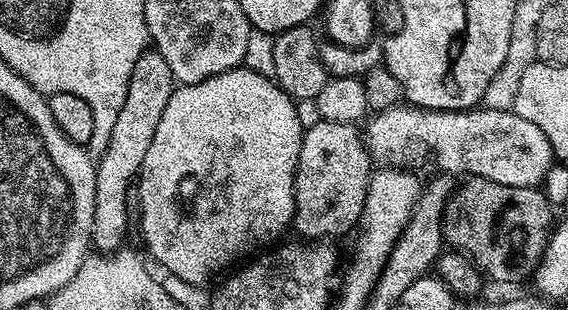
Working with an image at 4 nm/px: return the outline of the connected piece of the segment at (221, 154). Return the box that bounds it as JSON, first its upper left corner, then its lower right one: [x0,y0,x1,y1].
[139,66,303,285]

